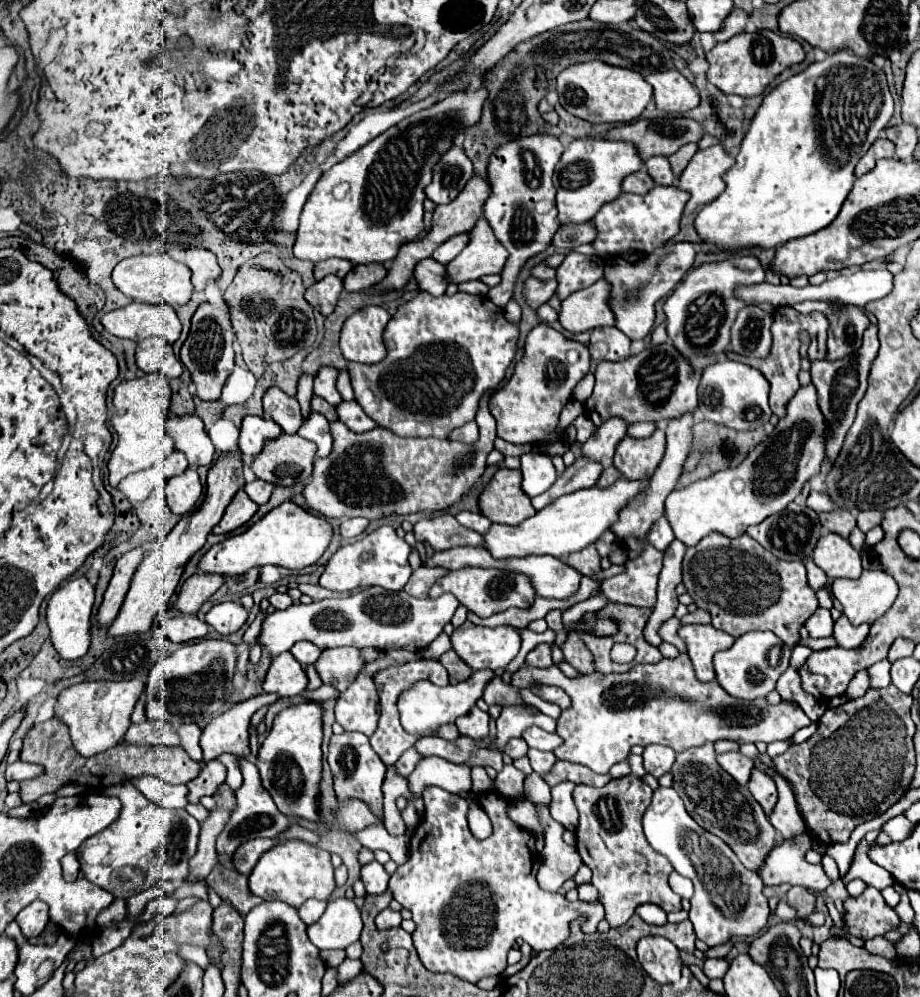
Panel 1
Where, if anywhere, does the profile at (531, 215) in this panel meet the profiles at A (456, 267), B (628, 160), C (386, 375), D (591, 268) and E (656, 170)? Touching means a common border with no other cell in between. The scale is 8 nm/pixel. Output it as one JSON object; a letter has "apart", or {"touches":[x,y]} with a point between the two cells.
{"A":{"touches":[498,240]},"B":{"touches":[554,185]},"C":{"touches":[493,302]},"D":"apart","E":"apart"}

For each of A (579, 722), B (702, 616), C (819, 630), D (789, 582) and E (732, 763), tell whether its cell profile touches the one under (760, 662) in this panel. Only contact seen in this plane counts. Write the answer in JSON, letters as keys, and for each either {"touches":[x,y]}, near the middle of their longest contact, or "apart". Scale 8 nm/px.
{"A":{"touches":[735,696]},"B":"apart","C":"apart","D":{"touches":[768,630]},"E":"apart"}

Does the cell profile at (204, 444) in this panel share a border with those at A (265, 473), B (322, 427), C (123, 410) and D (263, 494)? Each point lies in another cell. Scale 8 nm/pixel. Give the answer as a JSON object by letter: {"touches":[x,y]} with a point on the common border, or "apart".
{"A":"apart","B":"apart","C":{"touches":[169,435]},"D":"apart"}

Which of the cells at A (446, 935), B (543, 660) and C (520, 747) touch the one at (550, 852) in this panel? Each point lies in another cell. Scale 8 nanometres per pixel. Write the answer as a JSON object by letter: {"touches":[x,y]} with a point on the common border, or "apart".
{"A":{"touches":[537,880]},"B":"apart","C":"apart"}

